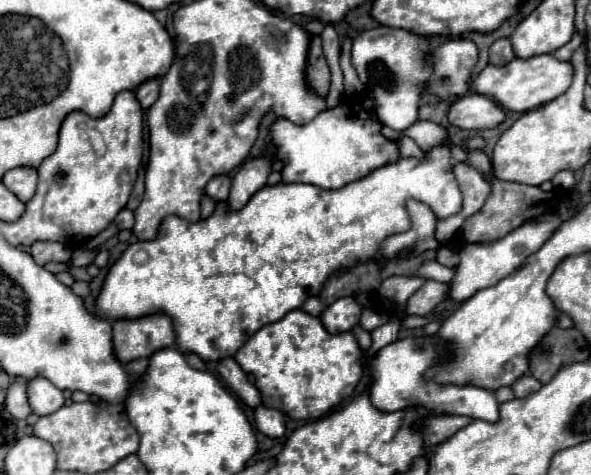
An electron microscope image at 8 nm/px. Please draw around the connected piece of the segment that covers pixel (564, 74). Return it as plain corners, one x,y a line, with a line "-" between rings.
550,54
532,58
514,58
504,66
488,64
480,74
472,78
472,90
490,96
498,106
514,112
528,112
540,104
546,104
564,94
572,84
574,68
570,62
560,62

